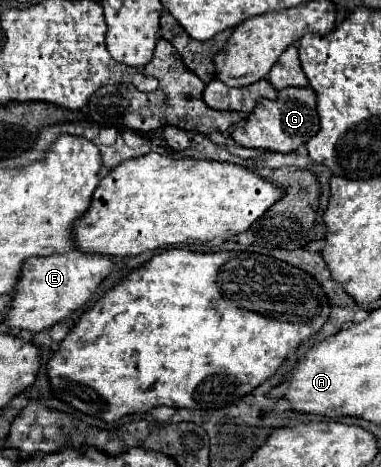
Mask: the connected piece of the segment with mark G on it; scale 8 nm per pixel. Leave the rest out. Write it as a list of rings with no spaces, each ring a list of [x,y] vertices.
[[[289,87],[279,91],[275,101],[261,99],[255,111],[247,117],[243,129],[235,129],[231,133],[233,141],[241,147],[255,147],[277,153],[293,153],[297,147],[305,145],[319,131],[319,117],[315,109],[317,95],[311,87]]]

